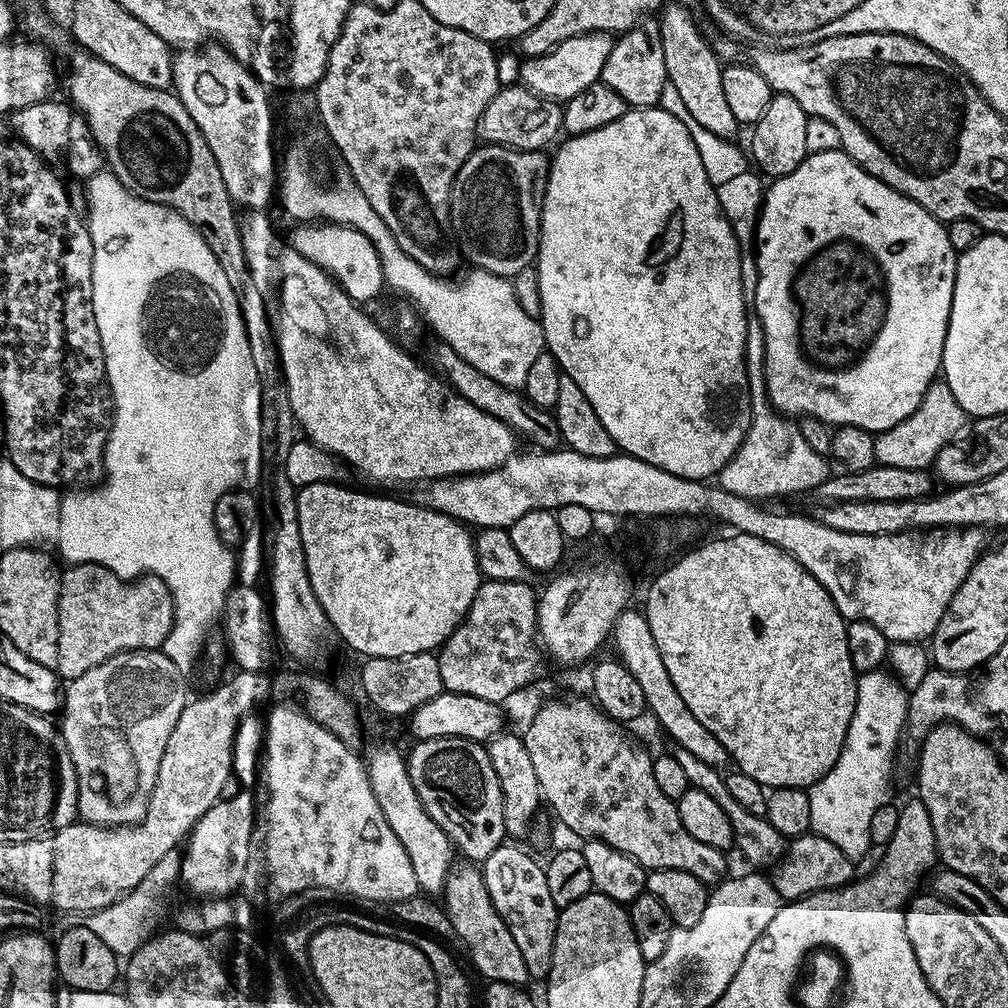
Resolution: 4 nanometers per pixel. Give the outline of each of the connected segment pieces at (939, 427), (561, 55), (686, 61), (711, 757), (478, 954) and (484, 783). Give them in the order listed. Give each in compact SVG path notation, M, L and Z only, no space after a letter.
M934 382L926 390L918 410L910 414L910 418L876 436L874 454L882 464L927 469L935 461L938 450L942 450L942 446L946 446L951 440L957 439L965 428L965 412L954 394L950 394L950 386L943 382Z
M587 32L566 38L566 42L554 45L546 54L527 57L520 65L519 83L548 100L566 102L574 98L574 94L586 90L586 86L599 81L602 66L606 58L610 58L613 43L613 37L607 32Z
M667 4L659 9L658 19L668 83L678 90L678 98L682 98L686 110L690 110L690 114L698 118L699 124L710 130L710 134L718 134L723 140L732 140L738 125L722 91L722 61L710 40L708 44L707 38L700 33L691 10L684 4Z
M626 610L616 619L610 640L611 643L616 643L615 655L620 663L626 665L630 674L634 674L634 678L638 678L638 686L642 686L642 694L646 694L647 711L650 716L652 712L653 718L664 727L665 734L673 740L675 747L690 751L695 758L708 763L712 768L723 769L723 764L727 765L730 760L727 750L722 746L722 742L718 742L718 738L714 738L714 734L710 734L710 730L706 730L706 726L702 726L702 722L698 722L698 718L694 718L690 706L682 702L678 686L674 686L670 674L666 671L666 662L662 662L662 654L658 654L658 646L654 646L654 634L650 634L647 616L643 611L632 611Z
M464 862L461 868L460 865L453 867L444 886L442 904L450 922L454 922L454 930L458 930L460 944L468 947L468 956L473 966L485 976L485 981L497 980L517 986L529 983L526 962L522 962L522 954L510 930L506 930L506 922L502 922L498 910L494 910L494 902L490 894L486 894L483 871L475 863Z
M430 738L413 743L412 753L406 756L410 782L414 782L414 790L418 790L418 798L422 798L422 806L426 806L426 814L442 826L445 834L451 838L453 845L472 862L482 862L500 844L505 843L504 815L502 814L502 786L498 786L498 774L494 774L494 766L488 757L487 747L483 743L466 738Z

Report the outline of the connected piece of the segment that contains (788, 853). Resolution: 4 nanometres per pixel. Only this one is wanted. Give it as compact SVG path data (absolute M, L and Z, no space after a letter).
M805 834L795 837L771 869L772 889L784 902L800 900L803 896L812 896L815 892L835 892L851 884L857 875L852 862L852 856L842 854L842 850L838 850L838 846L834 846L834 842L830 842L825 836Z

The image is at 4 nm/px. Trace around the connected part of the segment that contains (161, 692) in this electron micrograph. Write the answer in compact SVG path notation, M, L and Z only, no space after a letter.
M143 648L133 652L114 654L106 662L94 666L94 670L86 670L86 674L67 681L62 692L62 717L64 716L64 721L59 721L58 727L64 735L66 750L70 750L70 758L74 762L74 770L76 771L76 809L81 821L101 826L127 826L129 824L138 824L144 819L150 802L150 794L158 782L158 766L162 766L162 754L166 750L166 742L170 742L170 733L174 730L174 722L178 722L178 714L182 714L182 710L190 699L188 684L184 680L187 680L184 671L178 666L174 666L174 662L170 662L170 658L163 650Z

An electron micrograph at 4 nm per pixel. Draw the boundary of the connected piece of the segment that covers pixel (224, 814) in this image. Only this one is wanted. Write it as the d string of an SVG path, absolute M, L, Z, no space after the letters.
M236 791L240 792L225 795L198 818L183 849L180 880L194 895L200 896L196 898L228 898L244 883L246 862L250 858L250 838L256 829L258 800L248 793L251 791Z

